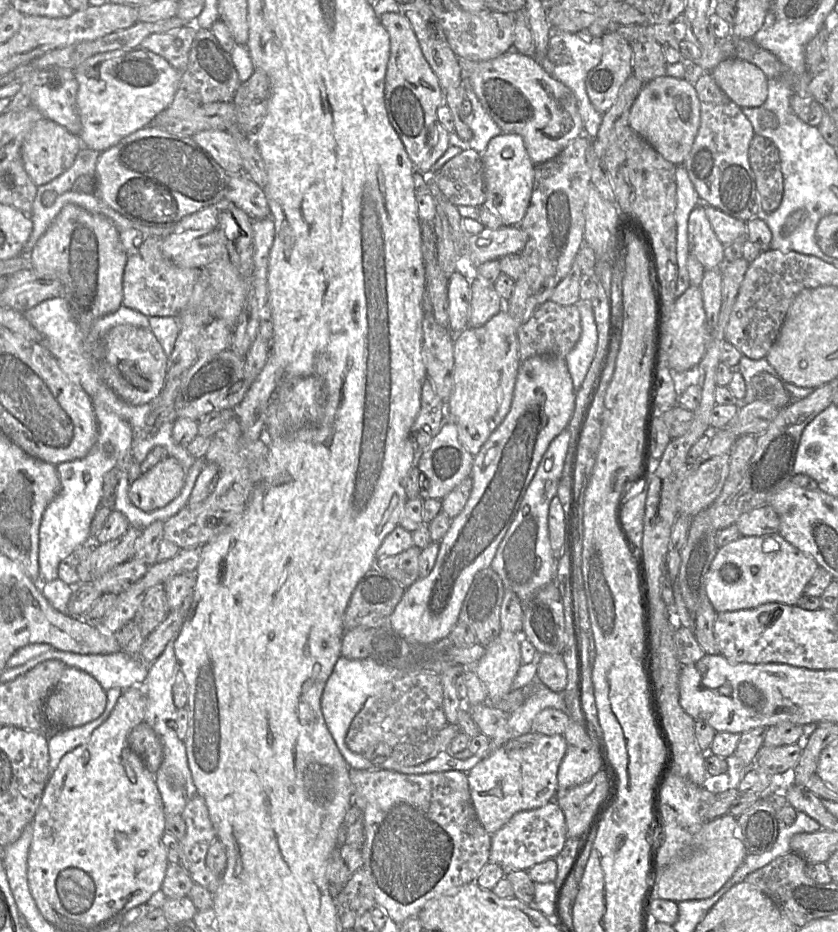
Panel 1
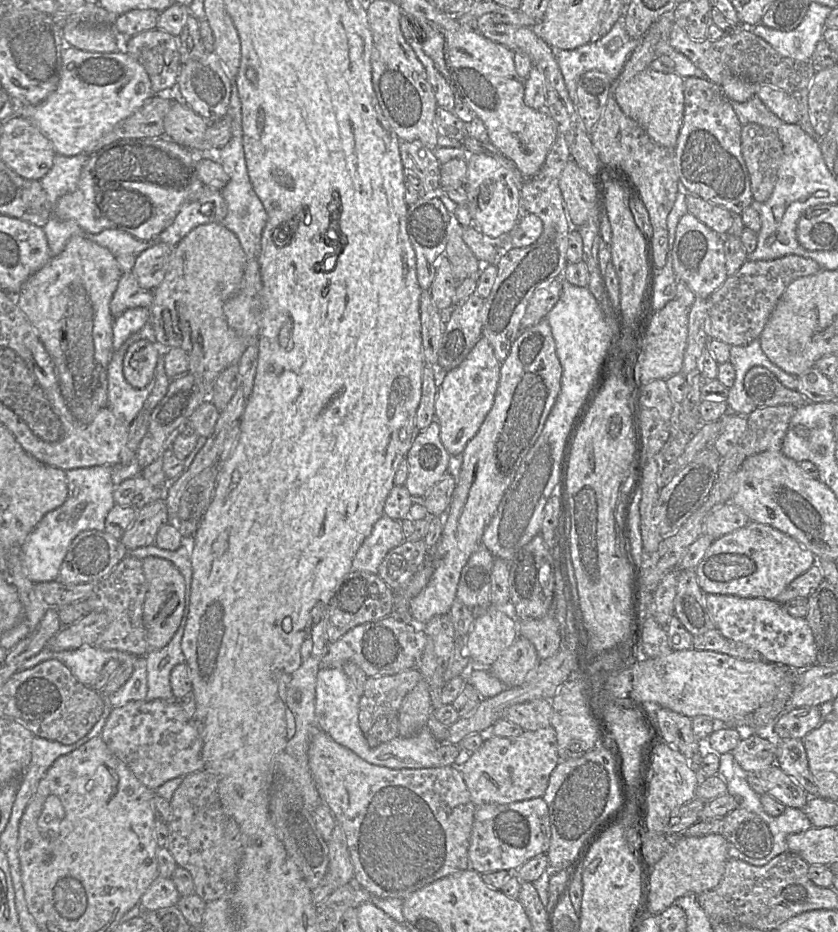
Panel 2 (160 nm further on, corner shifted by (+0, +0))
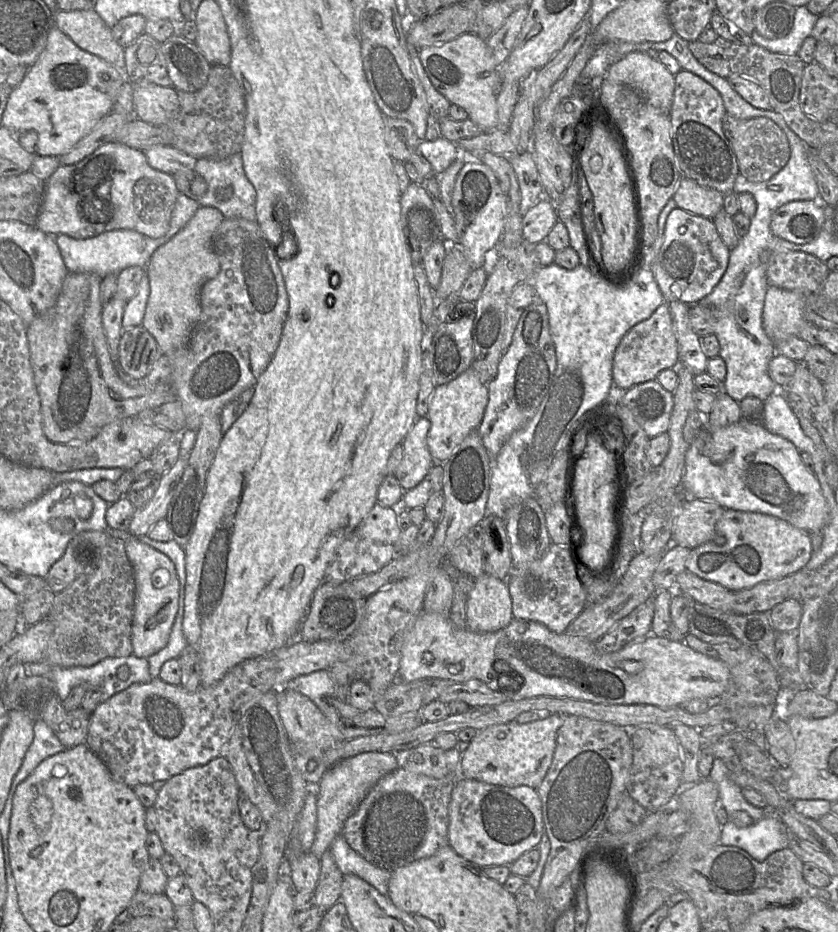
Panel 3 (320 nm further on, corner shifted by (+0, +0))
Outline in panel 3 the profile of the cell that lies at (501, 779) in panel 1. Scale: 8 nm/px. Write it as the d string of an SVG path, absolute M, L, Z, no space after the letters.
M553 713L525 724L513 720L478 731L464 752L462 777L500 786L526 785L537 789L551 765L562 716Z

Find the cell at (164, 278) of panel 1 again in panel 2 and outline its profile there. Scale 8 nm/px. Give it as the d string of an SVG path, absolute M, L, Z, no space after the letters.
M132 272L123 273L110 301L110 312L115 318L129 308L150 308L152 302L153 290L141 288Z

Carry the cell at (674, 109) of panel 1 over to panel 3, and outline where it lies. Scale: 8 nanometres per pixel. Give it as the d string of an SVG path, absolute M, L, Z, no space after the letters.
M635 51L625 55L609 67L605 79L637 89L652 106L670 116L675 76L646 52Z

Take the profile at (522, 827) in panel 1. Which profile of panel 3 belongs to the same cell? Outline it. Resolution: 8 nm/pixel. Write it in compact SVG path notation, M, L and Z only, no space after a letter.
M458 778L449 803L448 844L467 861L480 868L510 865L523 853L538 846L544 830L542 803L536 789L526 785L508 787Z

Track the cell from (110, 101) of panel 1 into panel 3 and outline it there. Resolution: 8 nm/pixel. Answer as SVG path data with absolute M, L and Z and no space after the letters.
M54 25L39 58L9 95L1 125L15 134L36 134L32 153L59 157L112 111L117 93L125 82L129 82L126 68L121 72L103 59L82 50Z

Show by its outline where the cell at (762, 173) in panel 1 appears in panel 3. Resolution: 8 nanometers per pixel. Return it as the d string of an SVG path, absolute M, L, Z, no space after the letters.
M726 113L722 120L722 128L734 149L740 174L750 182L759 183L769 180L787 164L790 158L787 136L768 118L739 120Z

